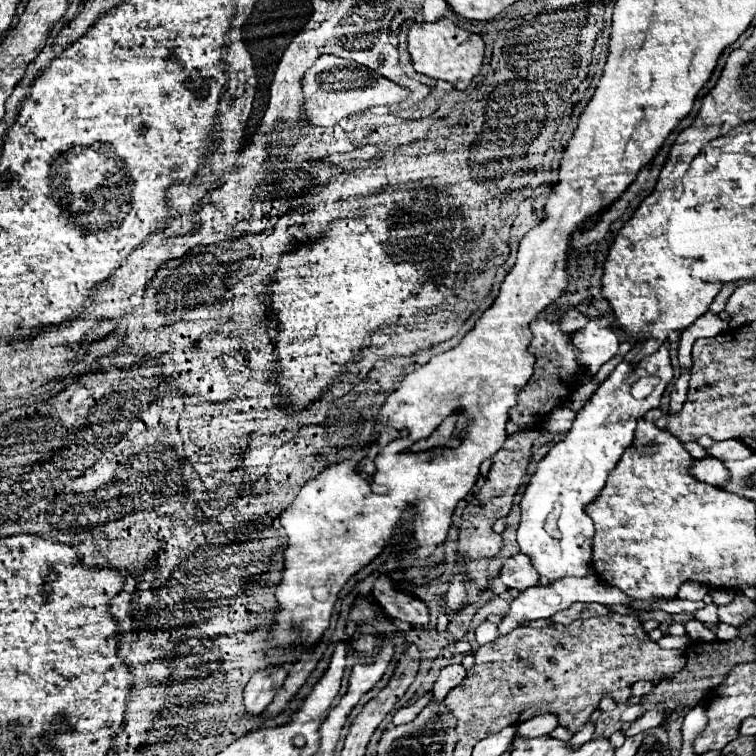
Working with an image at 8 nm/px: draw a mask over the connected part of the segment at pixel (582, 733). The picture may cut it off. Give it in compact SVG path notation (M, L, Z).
M587 722L569 742L567 742L567 748L571 748L571 750L575 750L575 748L581 748L585 742L589 742L591 740L591 736L593 736L593 732L595 732L595 726L591 724L591 722Z

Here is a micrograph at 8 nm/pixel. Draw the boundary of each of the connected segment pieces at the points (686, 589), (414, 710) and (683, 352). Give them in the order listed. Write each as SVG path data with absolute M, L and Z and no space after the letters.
M685 582L681 586L681 590L679 590L679 598L685 598L685 600L703 600L707 592L709 592L709 588L705 584Z
M419 698L415 704L397 710L397 712L393 714L393 724L399 726L399 724L407 724L407 722L411 722L411 720L415 718L415 714L419 714L419 710L421 710L425 704L427 704L427 698Z
M707 312L703 314L695 324L691 324L691 328L687 328L687 332L681 334L679 340L679 366L681 370L691 370L691 346L697 338L705 338L705 336L717 336L721 332L725 332L729 328L729 324L725 320L719 318L719 314Z

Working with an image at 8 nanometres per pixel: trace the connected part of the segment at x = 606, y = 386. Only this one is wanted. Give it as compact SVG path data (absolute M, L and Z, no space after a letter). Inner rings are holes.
M633 346L613 374L591 396L585 408L577 412L565 440L557 442L545 454L523 492L517 542L521 552L533 558L537 572L547 578L547 582L555 582L565 576L585 576L589 572L595 530L585 506L591 504L603 490L609 472L619 462L623 450L631 444L637 420L651 408L659 408L659 400L673 378L667 346L661 346L655 354L645 356L641 362L637 362L635 370L631 370L637 352L639 348ZM649 376L659 378L655 390L645 398L633 398L633 384Z

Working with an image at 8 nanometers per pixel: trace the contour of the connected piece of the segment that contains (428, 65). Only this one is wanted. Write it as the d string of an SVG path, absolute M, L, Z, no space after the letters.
M437 20L431 24L413 22L409 28L409 56L415 72L431 76L435 80L451 82L457 90L465 90L473 76L479 74L483 62L483 40L477 34L461 30L451 20Z

